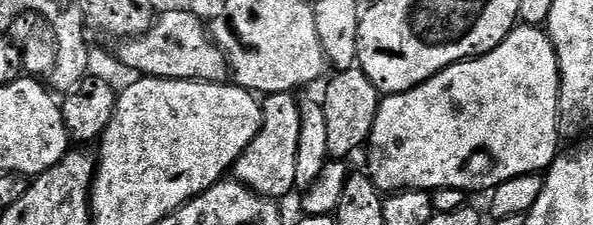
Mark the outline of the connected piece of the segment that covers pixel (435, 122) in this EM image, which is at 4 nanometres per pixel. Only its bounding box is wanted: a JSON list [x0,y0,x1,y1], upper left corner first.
[368,26,560,194]

